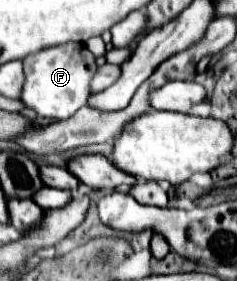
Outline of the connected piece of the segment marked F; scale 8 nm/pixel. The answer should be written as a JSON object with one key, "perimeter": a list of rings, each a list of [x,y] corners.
{"perimeter":[[[64,43],[56,47],[48,47],[24,57],[24,89],[22,101],[26,107],[34,109],[38,117],[64,121],[72,117],[80,107],[86,105],[86,97],[90,97],[90,79],[96,71],[94,55],[86,49],[84,43]]]}

